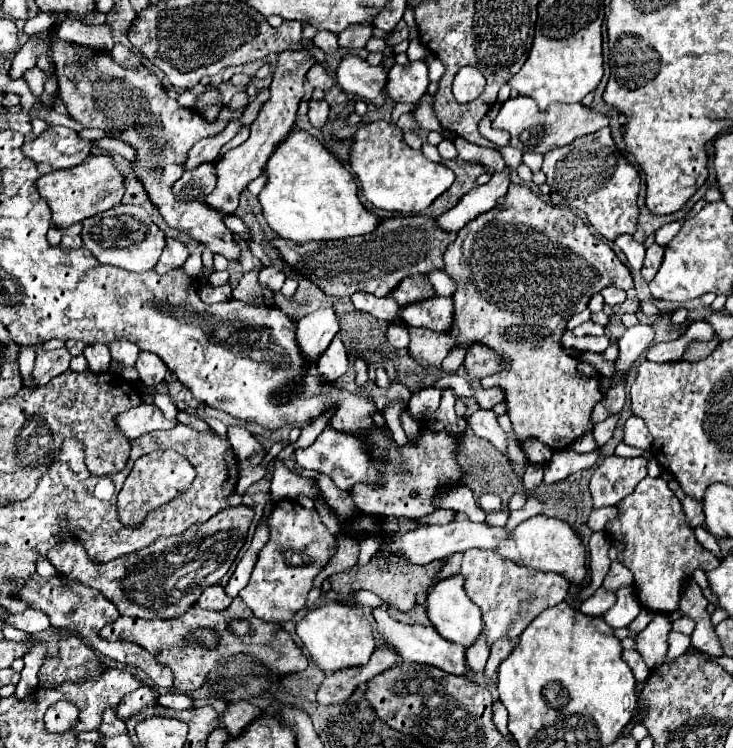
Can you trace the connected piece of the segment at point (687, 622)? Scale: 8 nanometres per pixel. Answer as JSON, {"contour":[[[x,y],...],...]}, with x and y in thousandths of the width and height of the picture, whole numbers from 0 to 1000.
{"contour":[[[937,824],[918,832],[918,842],[929,845],[929,848],[937,848],[937,850],[945,845],[945,840],[948,840],[948,832],[943,826],[937,826]]]}

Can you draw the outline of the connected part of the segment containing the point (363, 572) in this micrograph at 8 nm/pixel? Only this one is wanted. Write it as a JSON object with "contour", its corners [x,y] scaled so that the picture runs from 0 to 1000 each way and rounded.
{"contour":[[[506,749],[506,754],[490,759],[479,759],[468,767],[457,767],[452,770],[452,781],[454,781],[454,789],[465,797],[479,797],[479,786],[484,789],[506,789],[512,791],[517,799],[523,799],[523,807],[533,807],[539,813],[547,813],[547,816],[561,816],[566,810],[566,799],[569,794],[583,794],[585,783],[591,783],[596,775],[599,775],[599,765],[602,765],[602,751],[591,751],[591,754],[583,754],[583,757],[558,757],[558,754],[542,754],[542,749],[536,749],[536,754],[531,759],[514,759]]]}

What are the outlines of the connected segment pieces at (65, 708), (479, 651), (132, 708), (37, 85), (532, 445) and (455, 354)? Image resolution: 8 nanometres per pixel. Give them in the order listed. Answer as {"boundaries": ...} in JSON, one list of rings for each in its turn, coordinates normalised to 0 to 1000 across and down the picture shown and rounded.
{"boundaries":[[[[78,939],[72,941],[60,956],[61,971],[67,979],[89,979],[89,973],[97,973],[105,965],[105,947],[94,939]]],[[[659,842],[656,850],[645,858],[645,864],[637,866],[637,888],[643,896],[659,896],[664,880],[667,880],[667,858]]],[[[192,917],[192,920],[187,920],[184,925],[173,928],[173,930],[162,939],[160,952],[162,952],[162,957],[165,957],[168,963],[173,963],[176,957],[181,957],[181,952],[190,952],[192,947],[201,947],[201,944],[209,944],[209,941],[211,941],[209,922]]],[[[42,91],[42,94],[37,94],[37,96],[34,96],[34,102],[31,102],[31,104],[40,110],[42,123],[53,131],[53,128],[59,126],[59,112],[61,112],[61,107],[64,107],[64,99],[61,99],[61,96],[56,96],[53,91]]],[[[730,588],[714,591],[714,604],[724,620],[746,620],[752,615],[752,607],[754,607],[752,599],[746,599],[744,594],[730,591]]],[[[621,463],[618,465],[618,471],[613,471],[610,476],[607,476],[607,481],[604,481],[604,495],[610,495],[610,497],[621,497],[621,495],[626,495],[629,492],[629,487],[632,487],[632,481],[634,481],[634,465],[629,465],[629,463]]]]}

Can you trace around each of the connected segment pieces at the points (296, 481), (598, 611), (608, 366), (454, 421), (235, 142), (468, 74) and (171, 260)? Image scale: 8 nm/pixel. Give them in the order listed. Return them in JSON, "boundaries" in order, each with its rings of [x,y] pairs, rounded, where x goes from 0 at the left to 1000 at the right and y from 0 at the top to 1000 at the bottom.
{"boundaries":[[[[375,615],[372,620],[375,620],[372,642],[370,642],[370,666],[372,666],[372,671],[400,668],[405,660],[416,660],[424,668],[438,666],[443,671],[443,676],[452,682],[452,676],[446,674],[443,663],[438,660],[438,655],[432,652],[432,647],[430,647],[427,639],[419,639],[419,636],[397,631],[383,615]]],[[[814,786],[812,794],[790,810],[790,816],[804,824],[823,824],[839,807],[839,795],[836,790]]],[[[795,471],[793,481],[806,487],[821,503],[831,504],[839,497],[839,481],[825,481],[820,473],[812,471]]],[[[607,519],[602,543],[591,553],[578,557],[580,572],[588,578],[610,578],[613,583],[629,583],[629,578],[634,575],[634,561],[621,553],[618,543],[621,543],[621,527],[615,519]]],[[[329,168],[329,174],[326,174],[326,179],[310,193],[310,195],[304,195],[304,201],[302,201],[302,209],[310,203],[310,201],[315,201],[315,198],[321,198],[321,195],[329,195],[334,187],[340,184],[340,168]]],[[[645,88],[629,91],[618,110],[618,126],[621,126],[623,136],[629,136],[629,139],[645,136],[659,123],[659,118],[662,118],[662,104]]],[[[228,318],[228,329],[225,329],[225,334],[222,334],[222,340],[211,356],[211,364],[225,366],[236,358],[244,358],[255,348],[255,342],[258,342],[258,337],[255,337],[250,324],[244,324],[241,318]]]]}

